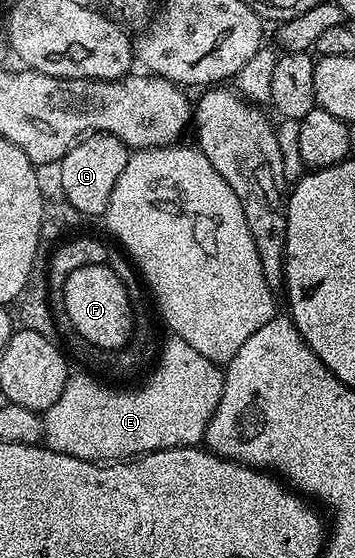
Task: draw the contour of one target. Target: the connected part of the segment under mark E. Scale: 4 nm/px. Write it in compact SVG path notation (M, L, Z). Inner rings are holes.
M174 337L168 340L167 344L165 342L162 344L157 362L150 368L151 376L132 391L122 391L119 387L106 387L105 384L98 383L91 373L72 374L65 389L61 389L61 397L53 401L48 411L42 412L43 439L46 446L57 453L72 455L90 463L105 463L126 461L161 449L202 444L209 421L221 401L223 371L220 364L209 361L209 357L201 357L201 353L193 349L193 345L185 345L185 341Z

